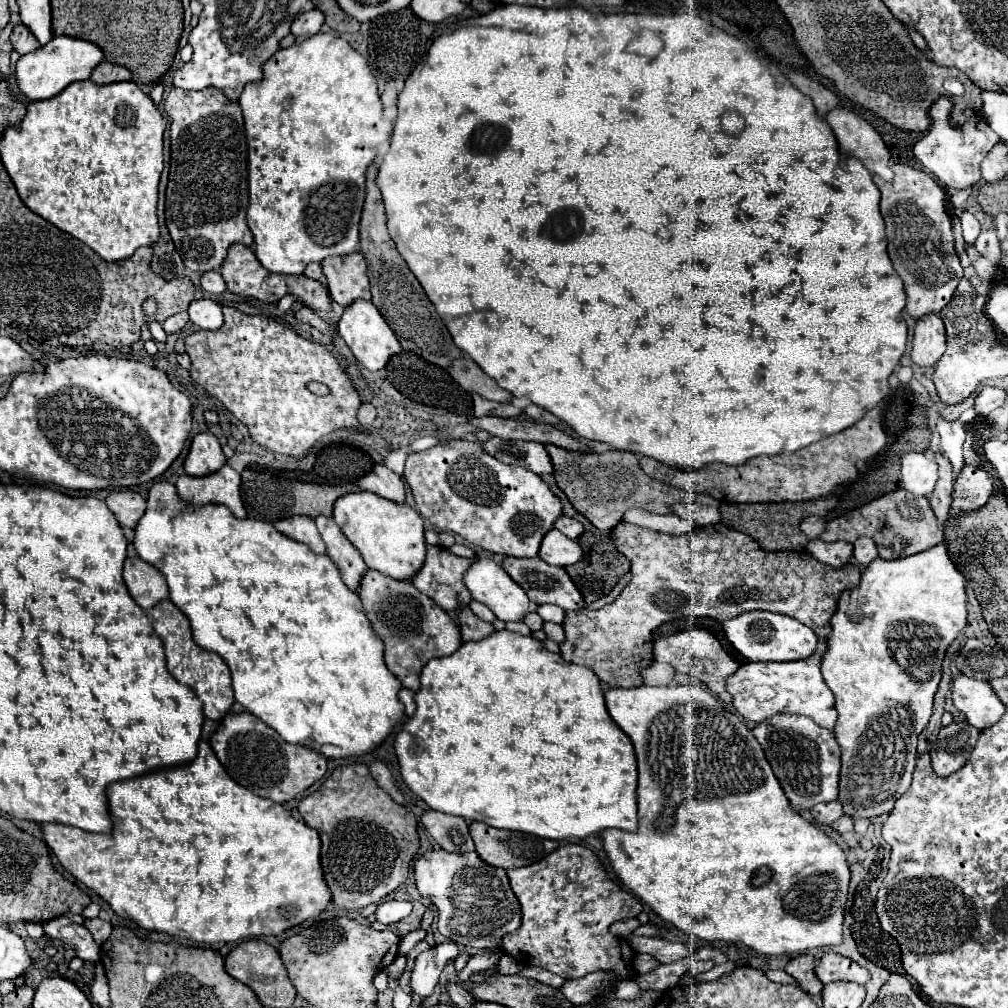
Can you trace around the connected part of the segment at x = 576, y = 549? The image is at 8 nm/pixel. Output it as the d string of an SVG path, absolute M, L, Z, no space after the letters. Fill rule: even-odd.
M552 529L544 537L538 555L550 565L568 567L568 565L574 565L576 561L582 559L582 547L574 539L568 539L558 529Z

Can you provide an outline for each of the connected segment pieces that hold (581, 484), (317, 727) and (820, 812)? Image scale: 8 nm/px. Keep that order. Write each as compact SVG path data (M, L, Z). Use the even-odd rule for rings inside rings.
M546 445L546 449L554 461L554 477L560 489L568 495L574 509L582 513L594 527L598 527L604 533L614 529L614 525L618 525L624 513L632 507L642 507L646 511L666 515L670 513L670 507L676 503L696 501L696 495L676 491L674 487L668 487L660 481L650 479L640 469L638 457L634 453L628 453L628 451L604 451L604 453L566 451L556 445ZM566 461L568 461L568 473L566 473Z
M158 481L150 487L148 509L142 521L138 521L136 525L134 549L144 561L154 563L166 575L168 589L170 589L170 601L182 613L188 615L194 641L208 651L216 651L228 663L230 673L232 673L232 687L234 687L236 701L242 703L246 711L250 711L252 715L262 719L266 725L276 729L288 743L304 745L312 751L322 753L328 759L362 757L378 749L378 745L390 735L396 723L404 717L404 705L398 699L398 691L402 689L402 683L384 663L384 643L376 635L370 619L366 617L358 593L346 587L336 563L328 555L316 555L308 545L296 543L284 537L282 533L274 529L272 523L264 523L256 519L236 519L224 505L206 505L202 509L194 509L194 505L186 505L178 497L176 487L168 481Z
M828 801L828 803L818 803L812 807L812 815L818 823L824 823L824 825L830 825L834 823L836 819L840 819L844 815L842 811L842 803L840 801Z

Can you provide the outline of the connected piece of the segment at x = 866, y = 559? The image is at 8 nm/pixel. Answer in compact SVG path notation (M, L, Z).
M860 537L854 541L854 559L858 565L866 567L872 559L876 559L878 553L876 553L876 545L870 537Z

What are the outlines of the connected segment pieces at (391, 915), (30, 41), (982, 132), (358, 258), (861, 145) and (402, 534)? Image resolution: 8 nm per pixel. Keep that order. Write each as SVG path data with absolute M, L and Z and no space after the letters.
M384 901L376 909L376 919L382 925L392 925L404 919L406 915L410 915L410 911L412 911L412 903L408 901Z
M16 25L16 27L12 29L10 41L12 41L14 51L18 51L20 55L32 53L34 49L38 49L38 47L40 47L38 39L36 39L36 37L30 33L30 29L28 29L28 27L24 27L24 25Z
M942 96L930 109L932 126L926 137L922 137L914 145L914 155L926 167L928 173L938 177L946 187L966 189L980 181L980 163L988 155L988 151L1000 141L1000 137L986 125L986 121L966 121L962 127L954 129L950 124L953 104L946 96Z
M360 251L350 253L350 257L328 257L326 261L322 261L322 267L324 267L324 275L328 277L330 295L338 305L348 307L356 299L370 299L370 283L368 283L368 273L366 273L366 261L364 261Z
M838 107L828 113L826 121L834 129L842 153L862 161L872 175L878 175L884 181L892 181L894 173L890 169L890 151L886 149L886 143L878 131L866 119L846 107Z
M360 491L348 493L334 503L334 521L348 541L360 551L370 569L400 581L410 581L422 569L426 559L426 541L424 521L416 509Z

